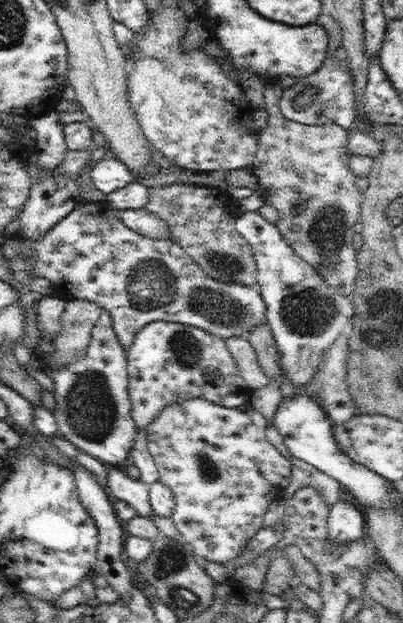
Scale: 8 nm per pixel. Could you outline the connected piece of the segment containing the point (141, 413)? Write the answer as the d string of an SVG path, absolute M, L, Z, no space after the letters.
M155 321L136 335L127 352L132 411L137 426L147 426L165 405L173 401L203 397L233 408L250 402L250 388L239 372L224 339L203 329L180 322Z

